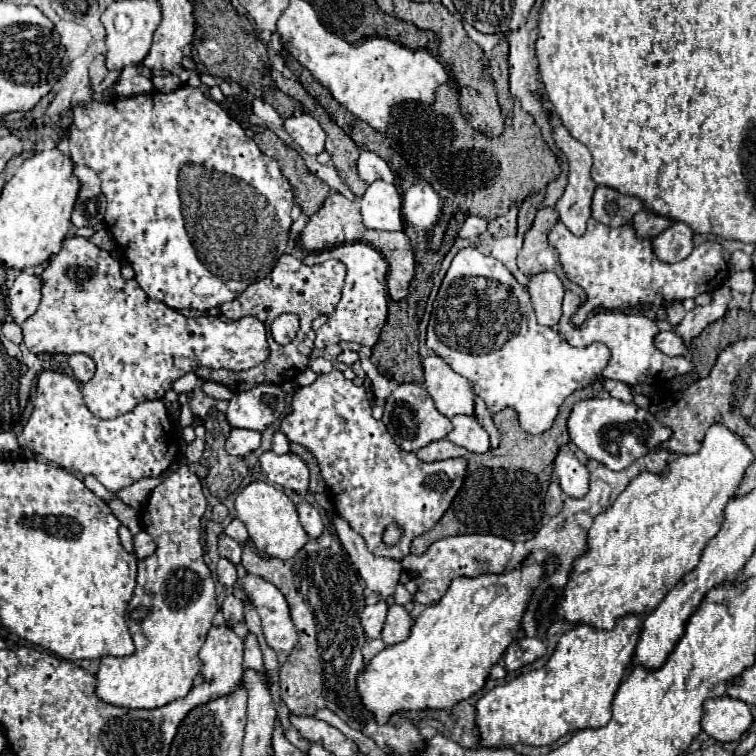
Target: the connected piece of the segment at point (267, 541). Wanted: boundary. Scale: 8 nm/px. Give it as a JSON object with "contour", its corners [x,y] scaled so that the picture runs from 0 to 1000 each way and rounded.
{"contour":[[[333,636],[325,642],[310,663],[312,684],[325,694],[331,713],[336,716],[339,726],[354,731],[357,737],[384,739],[389,737],[407,716],[405,702],[399,700],[392,679],[392,668],[376,655],[376,649],[360,644],[349,636]]]}

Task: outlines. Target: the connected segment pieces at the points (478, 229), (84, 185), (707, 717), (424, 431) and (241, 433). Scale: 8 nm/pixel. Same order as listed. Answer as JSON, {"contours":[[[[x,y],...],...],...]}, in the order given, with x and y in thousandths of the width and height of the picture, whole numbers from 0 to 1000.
{"contours":[[[[619,284],[614,298],[608,300],[606,306],[606,313],[619,313],[619,316],[627,316],[632,313],[638,306],[643,303],[643,290],[640,287],[627,287],[627,284]]],[[[98,218],[98,231],[106,237],[106,255],[95,282],[98,300],[127,300],[140,282],[140,263],[132,250],[132,237],[119,221]]],[[[963,919],[934,925],[929,933],[929,964],[947,980],[976,980],[995,962],[992,935]]],[[[532,507],[519,517],[519,522],[511,528],[505,557],[513,567],[513,573],[519,575],[519,581],[524,583],[524,589],[534,597],[553,597],[571,583],[587,581],[593,575],[593,570],[598,567],[595,554],[587,552],[574,538],[574,530],[566,522],[566,517],[550,507]]],[[[307,567],[299,581],[299,597],[304,602],[328,602],[344,591],[344,573],[331,567]]]]}

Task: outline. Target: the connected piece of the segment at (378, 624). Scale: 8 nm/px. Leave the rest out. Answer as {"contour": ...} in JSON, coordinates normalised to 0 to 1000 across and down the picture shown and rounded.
{"contour":[[[508,792],[503,798],[489,800],[489,803],[481,806],[481,811],[476,816],[476,824],[481,829],[484,845],[500,845],[503,843],[505,827],[508,827],[508,819],[511,819],[511,811],[513,811],[513,798]]]}

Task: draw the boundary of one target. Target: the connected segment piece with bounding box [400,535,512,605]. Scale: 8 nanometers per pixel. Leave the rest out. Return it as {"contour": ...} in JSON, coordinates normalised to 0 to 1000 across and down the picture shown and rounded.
{"contour":[[[603,708],[571,718],[558,734],[537,734],[529,745],[550,769],[553,784],[548,795],[571,800],[585,792],[593,774],[603,763],[632,763],[640,758],[667,758],[677,737],[677,716],[656,708]]]}

